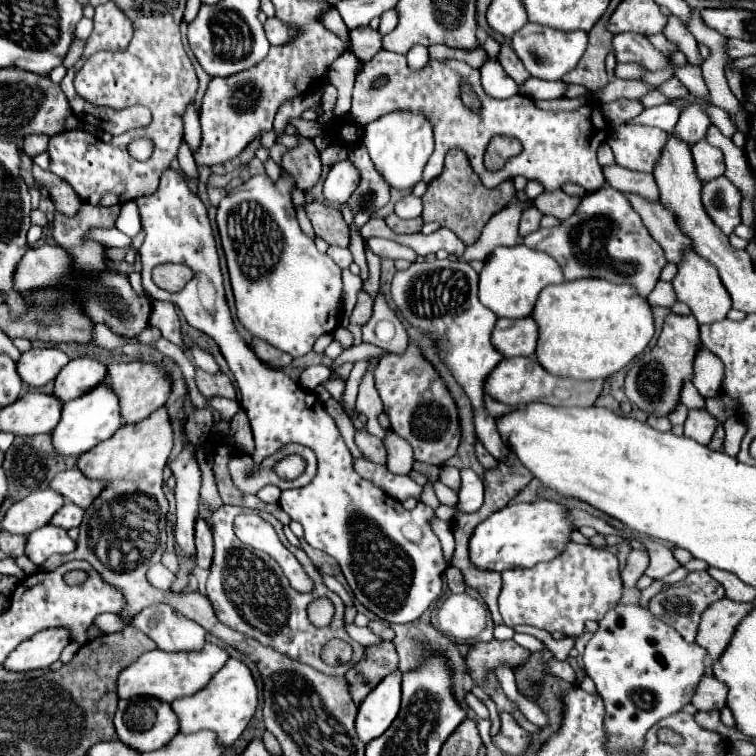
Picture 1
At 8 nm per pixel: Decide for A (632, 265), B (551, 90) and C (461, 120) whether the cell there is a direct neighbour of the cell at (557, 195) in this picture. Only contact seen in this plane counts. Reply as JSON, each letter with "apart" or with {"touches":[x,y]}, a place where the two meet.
{"A":{"touches":[573,211]},"B":"apart","C":{"touches":[553,189]}}

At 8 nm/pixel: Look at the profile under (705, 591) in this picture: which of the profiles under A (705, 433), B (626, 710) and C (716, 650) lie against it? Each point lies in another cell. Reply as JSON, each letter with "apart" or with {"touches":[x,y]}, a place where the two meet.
{"A":"apart","B":{"touches":[669,626]},"C":{"touches":[701,615]}}

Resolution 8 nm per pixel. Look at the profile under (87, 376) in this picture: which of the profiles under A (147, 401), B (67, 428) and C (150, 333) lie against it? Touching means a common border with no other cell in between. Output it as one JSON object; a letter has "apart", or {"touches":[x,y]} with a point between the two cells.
{"A":{"touches":[106,374]},"B":{"touches":[85,392]},"C":"apart"}

